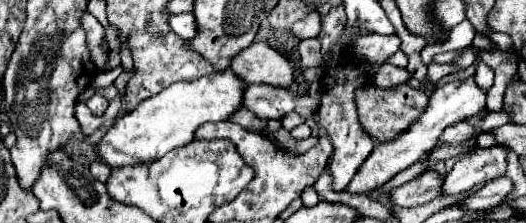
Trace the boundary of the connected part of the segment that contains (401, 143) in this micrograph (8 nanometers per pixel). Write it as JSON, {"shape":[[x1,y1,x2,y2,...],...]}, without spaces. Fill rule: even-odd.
{"shape":[[468,77,464,81,446,83,444,87,436,87,432,97,430,97,430,103,428,103,426,111,422,113,422,119,418,119,414,125,410,125,410,129,406,133,398,135,394,141,384,143,384,145,376,145,374,153,370,153,370,157,362,163,362,169,358,169,358,173,354,175,354,179,350,181,346,191,350,191,350,193,368,193,368,191,372,191,376,187,382,187,396,173,408,169,424,153,428,153,436,145,438,135,448,125,464,121,468,117,474,117,474,115,482,113,484,109,486,109,486,91,474,81,474,77]]}

